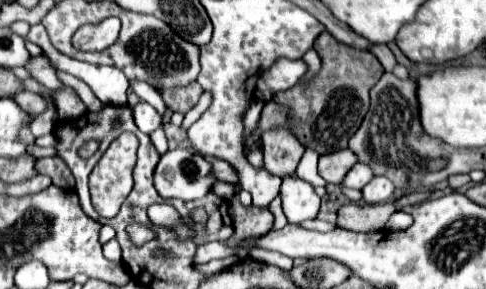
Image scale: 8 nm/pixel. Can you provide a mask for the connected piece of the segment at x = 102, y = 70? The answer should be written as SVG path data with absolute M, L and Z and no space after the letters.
M42 24L31 26L27 40L41 46L41 50L51 58L51 62L57 66L57 70L73 74L79 80L83 80L103 104L115 104L115 106L127 104L127 94L125 92L129 88L129 82L127 82L127 76L119 68L115 68L115 66L95 66L95 64L79 62L79 60L73 60L73 58L61 54L59 50L55 50L49 44L47 30Z

